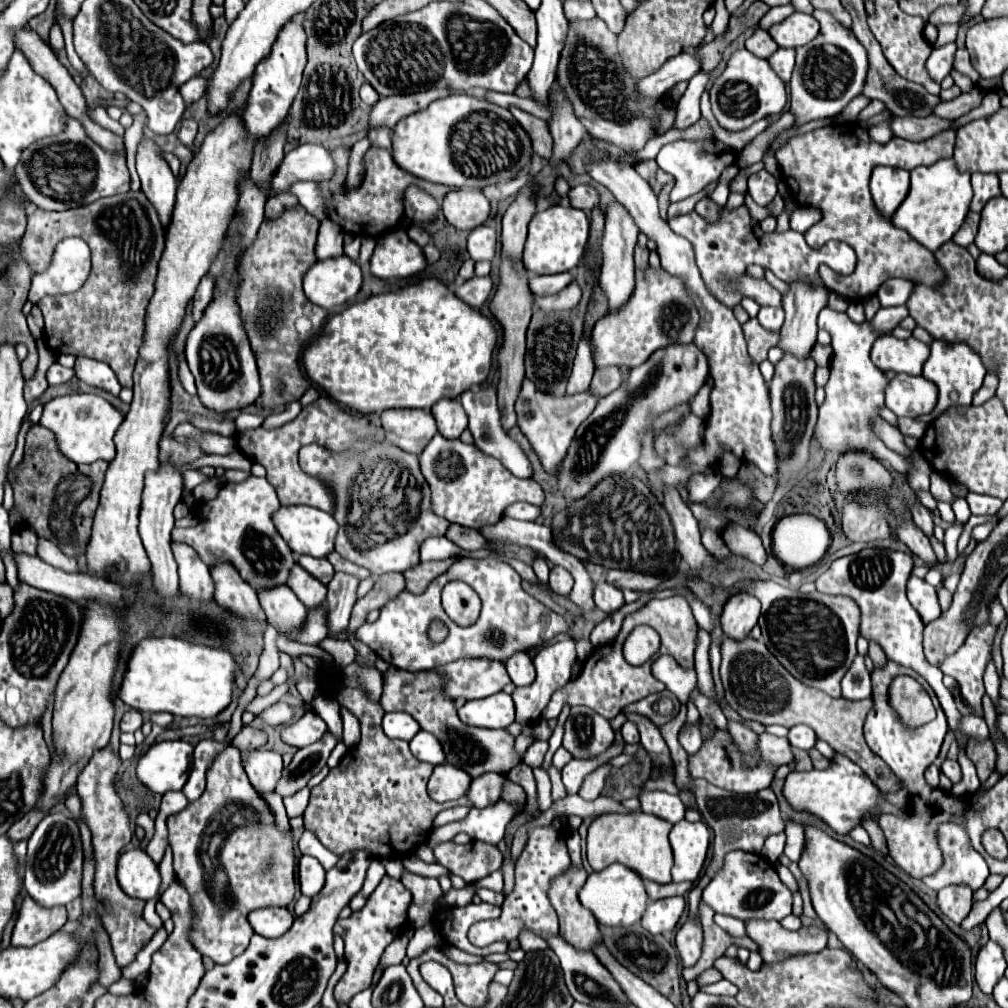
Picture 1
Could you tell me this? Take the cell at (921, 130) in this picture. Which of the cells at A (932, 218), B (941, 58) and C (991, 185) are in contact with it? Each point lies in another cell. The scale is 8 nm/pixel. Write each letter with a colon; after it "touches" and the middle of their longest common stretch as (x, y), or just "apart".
A: apart
B: apart
C: apart

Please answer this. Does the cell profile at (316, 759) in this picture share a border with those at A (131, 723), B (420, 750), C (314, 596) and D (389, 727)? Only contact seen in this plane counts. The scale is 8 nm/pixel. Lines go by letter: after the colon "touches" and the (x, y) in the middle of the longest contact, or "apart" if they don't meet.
A: apart
B: apart
C: apart
D: apart

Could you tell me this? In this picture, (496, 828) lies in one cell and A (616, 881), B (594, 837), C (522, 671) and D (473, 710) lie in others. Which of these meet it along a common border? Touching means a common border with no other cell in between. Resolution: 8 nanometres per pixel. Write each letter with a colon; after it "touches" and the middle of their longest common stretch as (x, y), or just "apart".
A: apart
B: apart
C: apart
D: apart

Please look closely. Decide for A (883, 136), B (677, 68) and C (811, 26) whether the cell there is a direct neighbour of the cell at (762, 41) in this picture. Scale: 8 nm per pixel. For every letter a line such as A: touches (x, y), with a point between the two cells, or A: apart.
A: apart
B: apart
C: touches (772, 39)

